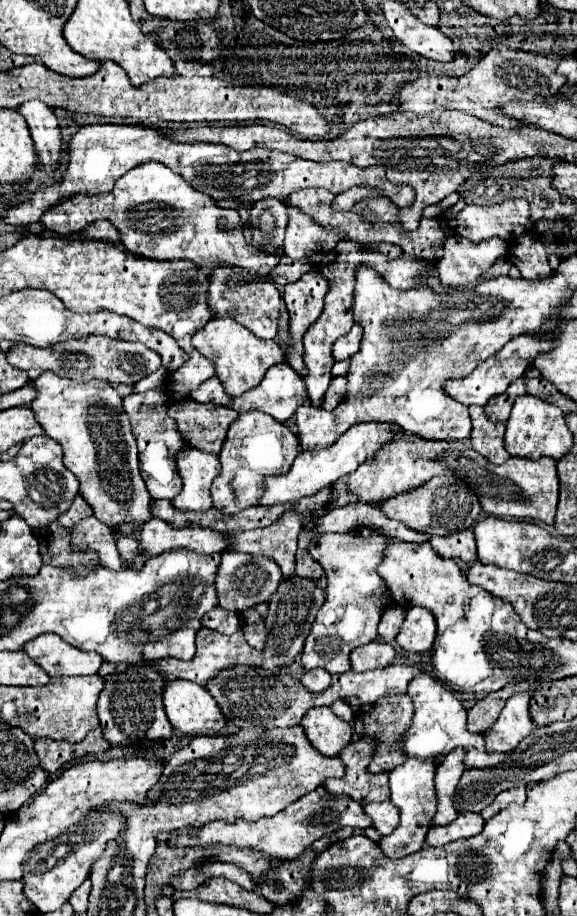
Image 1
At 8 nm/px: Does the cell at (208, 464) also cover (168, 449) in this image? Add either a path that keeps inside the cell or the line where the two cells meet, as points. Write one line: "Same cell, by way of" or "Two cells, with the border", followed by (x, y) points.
Two cells, with the border (171, 500), (180, 494), (183, 487), (182, 478), (178, 473), (177, 456), (179, 456), (180, 451), (183, 451), (190, 445)

